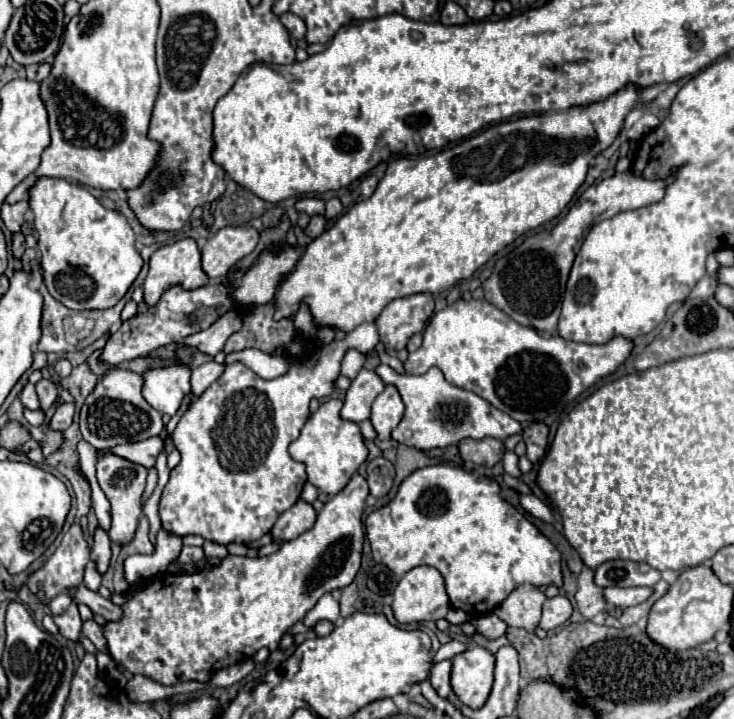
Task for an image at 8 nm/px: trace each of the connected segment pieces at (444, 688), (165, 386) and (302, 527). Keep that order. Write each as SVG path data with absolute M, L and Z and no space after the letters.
M440 661L432 667L430 671L430 685L438 691L440 697L448 697L448 693L452 691L450 687L450 671L452 671L452 661Z
M186 363L156 367L144 373L144 399L162 415L174 415L190 391L190 369Z
M300 499L300 501L296 501L296 505L292 509L288 509L286 513L280 515L280 519L272 527L270 535L274 537L274 541L292 541L298 535L302 535L304 531L312 529L314 521L316 521L316 511L312 509L310 503Z

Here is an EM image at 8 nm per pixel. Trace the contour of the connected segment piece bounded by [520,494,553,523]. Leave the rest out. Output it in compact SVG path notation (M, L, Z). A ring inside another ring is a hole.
M523 494L520 496L520 504L531 516L547 523L553 523L553 516L550 508L536 496Z

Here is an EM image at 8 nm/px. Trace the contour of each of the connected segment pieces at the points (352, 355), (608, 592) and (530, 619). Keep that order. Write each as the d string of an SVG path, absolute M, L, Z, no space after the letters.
M348 349L348 353L344 355L344 361L342 361L342 375L354 379L358 375L358 371L362 369L364 359L366 359L364 353L360 353L356 349Z
M608 587L604 589L604 597L610 605L616 607L630 607L630 605L638 605L644 603L650 595L654 593L652 587L628 587L628 589L620 589L620 587Z
M520 585L520 589L514 589L494 609L494 615L508 623L508 627L524 627L528 631L534 631L538 627L544 601L544 591L536 589L534 585Z

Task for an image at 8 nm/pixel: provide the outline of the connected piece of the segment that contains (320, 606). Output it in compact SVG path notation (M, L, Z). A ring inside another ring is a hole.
M326 593L320 597L320 601L308 611L308 615L304 617L304 623L308 627L314 627L318 621L328 619L332 623L340 621L340 609L338 609L338 601L332 597L332 593Z

